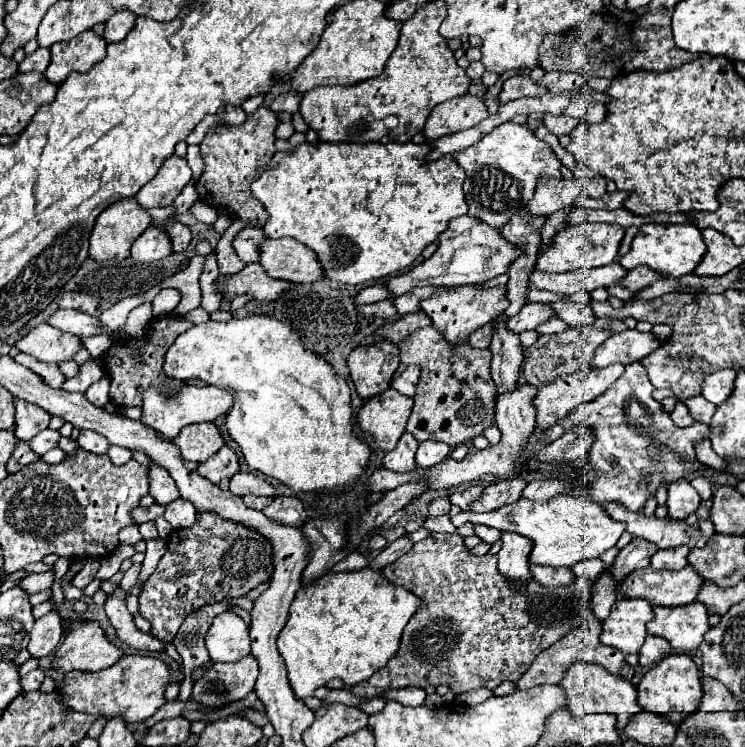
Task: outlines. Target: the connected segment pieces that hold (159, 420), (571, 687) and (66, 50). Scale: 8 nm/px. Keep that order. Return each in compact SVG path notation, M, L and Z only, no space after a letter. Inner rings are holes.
M205 385L205 387L183 387L177 395L165 397L157 389L149 389L143 393L143 423L159 431L163 437L173 439L179 435L179 431L187 425L193 423L203 423L203 421L215 421L221 419L229 413L235 401L235 391L233 389L221 389L215 385Z
M583 661L575 663L573 667L569 667L569 671L565 673L565 677L559 685L567 693L567 699L569 699L567 709L573 715L583 717L587 713L611 713L617 717L619 731L625 729L625 725L629 723L629 717L643 711L643 709L639 709L639 703L637 703L637 689L625 677L613 675L595 663L583 663Z
M83 31L71 41L51 45L51 63L45 77L51 83L61 83L71 71L89 71L105 57L105 39L93 31Z

